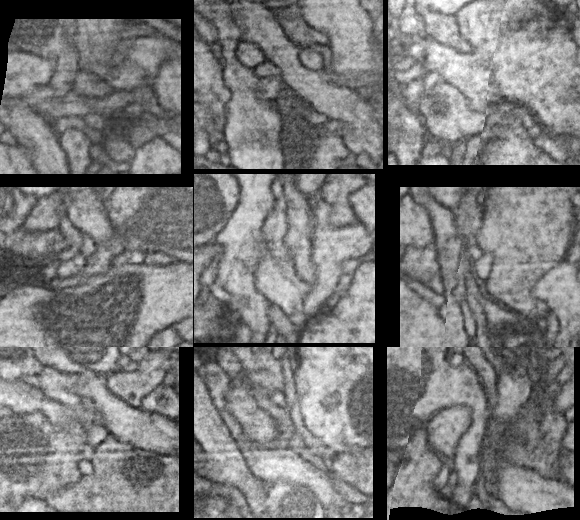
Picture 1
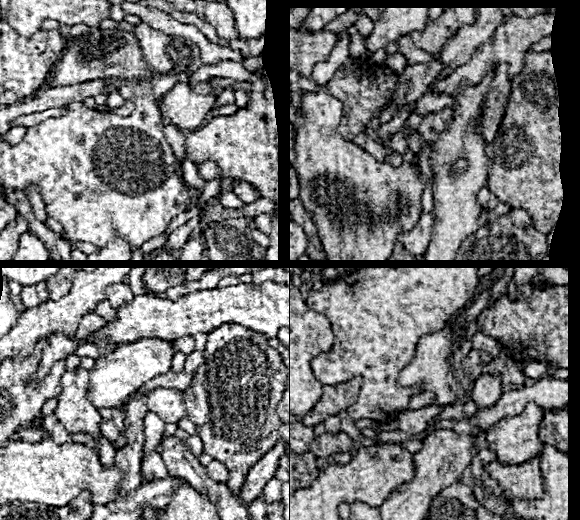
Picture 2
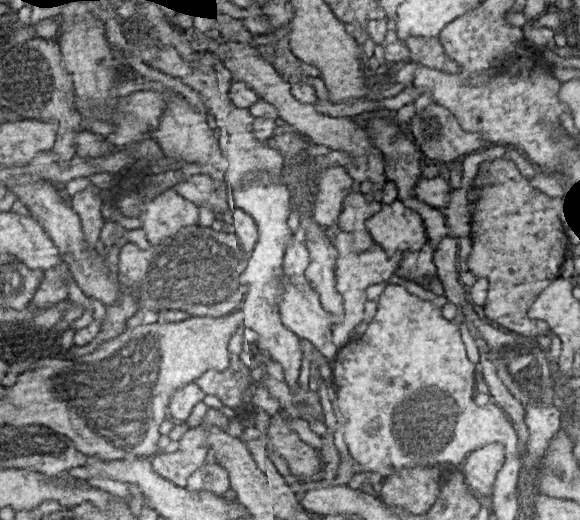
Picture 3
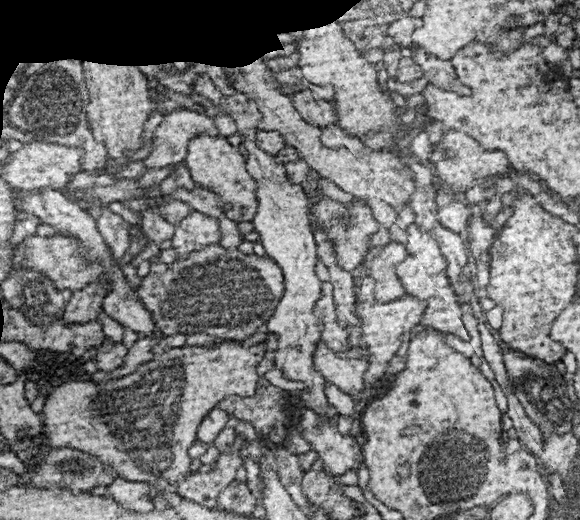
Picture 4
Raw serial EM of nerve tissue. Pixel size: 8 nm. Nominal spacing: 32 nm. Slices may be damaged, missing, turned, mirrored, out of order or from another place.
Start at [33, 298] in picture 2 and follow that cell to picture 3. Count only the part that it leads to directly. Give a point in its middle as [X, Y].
[253, 21]

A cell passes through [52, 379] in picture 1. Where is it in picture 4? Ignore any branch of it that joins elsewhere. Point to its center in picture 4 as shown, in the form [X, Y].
[135, 496]

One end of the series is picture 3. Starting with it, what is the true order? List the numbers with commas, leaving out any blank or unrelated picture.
3, 1, 4, 2

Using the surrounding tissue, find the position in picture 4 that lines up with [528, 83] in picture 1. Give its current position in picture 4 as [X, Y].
[531, 149]

